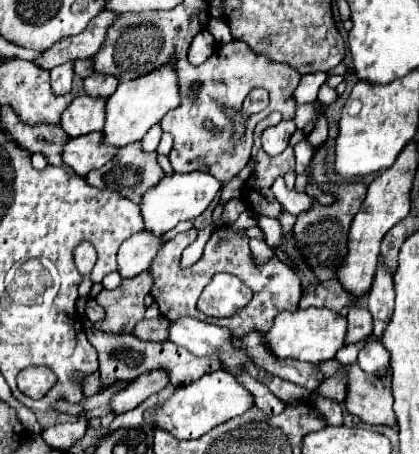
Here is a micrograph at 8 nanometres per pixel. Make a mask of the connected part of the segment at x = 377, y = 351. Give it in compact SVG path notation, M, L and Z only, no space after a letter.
M371 341L371 343L367 343L365 349L359 351L357 363L365 373L385 379L385 371L391 365L391 355L387 353L387 349L383 349L383 345L379 345L377 341Z

